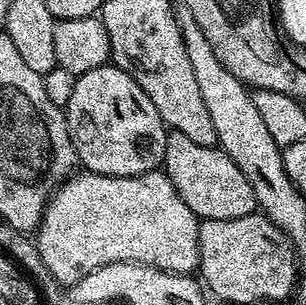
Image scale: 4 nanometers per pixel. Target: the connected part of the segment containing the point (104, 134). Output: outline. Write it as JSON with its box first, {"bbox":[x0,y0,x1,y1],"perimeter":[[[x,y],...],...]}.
{"bbox":[63,65,169,177],"perimeter":[[[106,65],[77,76],[71,101],[63,108],[78,164],[85,171],[111,177],[131,177],[158,170],[164,164],[169,131],[151,105],[151,97],[123,69]]]}

